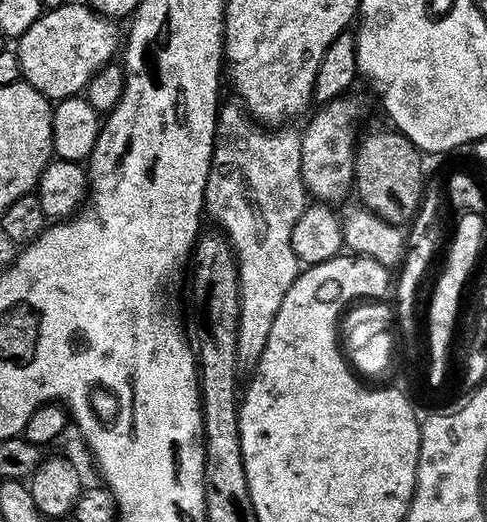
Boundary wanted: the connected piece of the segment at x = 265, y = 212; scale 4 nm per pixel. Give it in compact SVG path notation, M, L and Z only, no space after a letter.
M223 102L218 112L218 129L206 182L204 207L208 215L219 223L215 224L228 238L237 259L241 303L238 361L243 368L253 369L258 366L258 358L264 353L268 333L272 333L272 321L276 321L280 301L284 301L284 293L292 289L300 274L298 258L296 253L292 253L292 225L296 225L296 217L300 217L308 205L308 192L301 175L301 134L297 130L264 129L263 124L251 118L245 107L234 103Z

